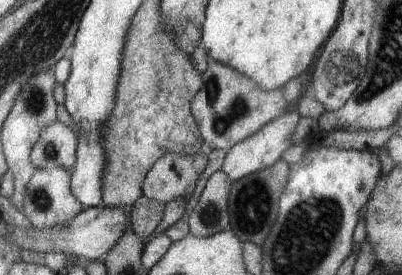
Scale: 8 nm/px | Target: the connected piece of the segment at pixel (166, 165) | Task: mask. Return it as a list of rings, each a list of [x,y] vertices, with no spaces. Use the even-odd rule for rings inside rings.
[[[204,145],[198,154],[181,156],[169,152],[163,155],[146,174],[143,194],[163,204],[179,197],[188,201],[212,151],[210,146]]]

